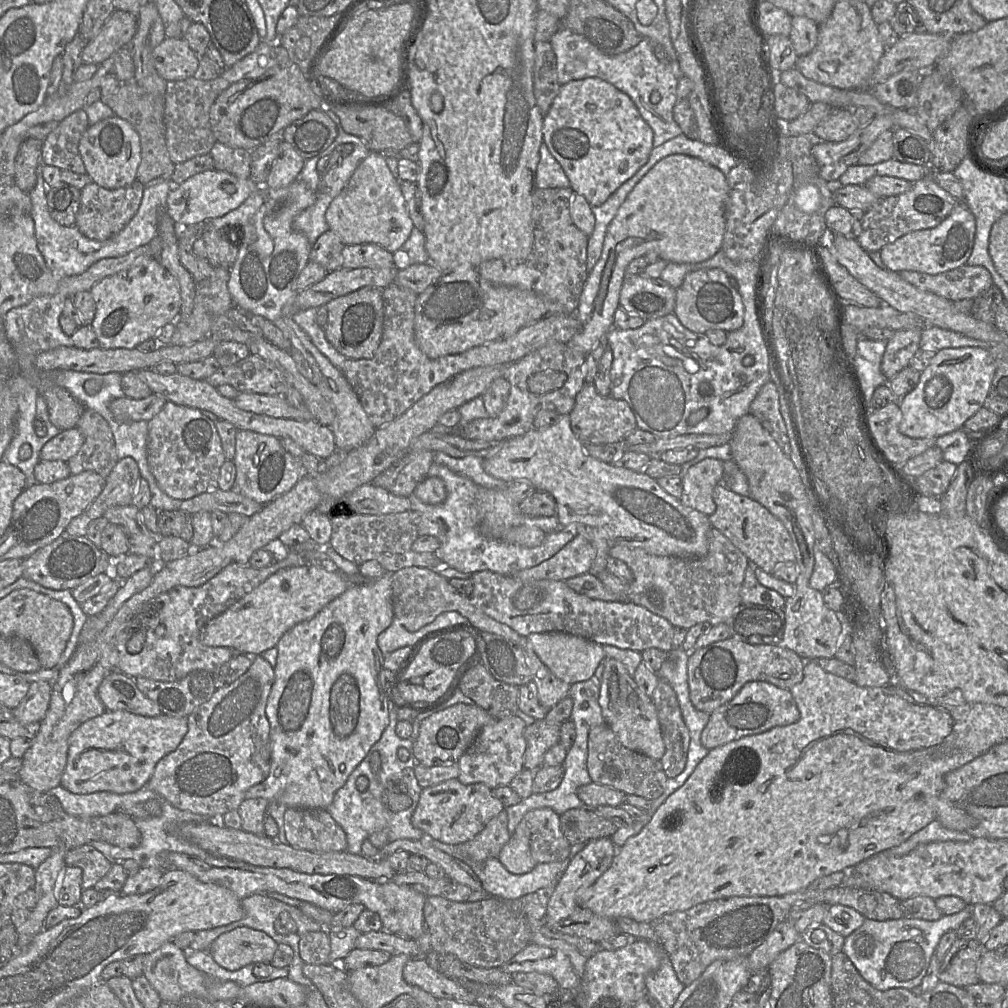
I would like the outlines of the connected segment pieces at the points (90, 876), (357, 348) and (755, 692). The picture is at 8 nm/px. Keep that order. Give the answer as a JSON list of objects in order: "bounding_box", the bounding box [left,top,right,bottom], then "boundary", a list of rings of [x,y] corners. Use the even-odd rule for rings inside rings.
[{"bounding_box":[64,843,112,890],"boundary":[[[89,843],[67,850],[64,861],[67,866],[82,870],[82,890],[93,888],[109,872],[112,865],[103,853]]]},{"bounding_box":[324,286,383,359],"boundary":[[[365,286],[329,301],[326,307],[328,319],[324,332],[329,343],[346,359],[371,359],[380,345],[383,334],[382,290]]]},{"bounding_box":[701,681,800,750],"boundary":[[[766,681],[747,682],[729,702],[710,713],[701,733],[701,743],[712,750],[744,736],[754,735],[776,726],[797,722],[800,712],[789,689],[780,688]]]}]

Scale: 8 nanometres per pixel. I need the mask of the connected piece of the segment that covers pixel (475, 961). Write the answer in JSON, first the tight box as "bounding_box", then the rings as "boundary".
{"bounding_box":[423,884,556,968],"boundary":[[[556,884],[519,898],[528,918],[519,918],[503,903],[502,898],[486,896],[478,901],[454,902],[443,896],[427,896],[423,907],[426,929],[430,935],[431,949],[449,953],[461,961],[483,968],[501,967],[531,943],[530,923],[543,921],[550,897]]]}

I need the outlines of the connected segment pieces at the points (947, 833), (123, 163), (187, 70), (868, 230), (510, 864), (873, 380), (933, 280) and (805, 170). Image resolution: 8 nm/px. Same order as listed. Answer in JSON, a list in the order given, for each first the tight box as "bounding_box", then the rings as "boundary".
[{"bounding_box":[886,820,973,855],"boundary":[[[933,820],[927,826],[914,833],[902,844],[886,850],[891,855],[906,855],[921,845],[940,841],[968,841],[973,839],[971,835],[944,827],[939,820]]]},{"bounding_box":[78,115,141,190],"boundary":[[[114,115],[90,125],[83,133],[78,149],[86,174],[91,177],[93,183],[112,190],[136,181],[141,162],[141,142],[139,134],[128,121]]]},{"bounding_box":[152,38,200,82],"boundary":[[[165,38],[152,52],[152,63],[166,82],[192,77],[200,57],[183,38]]]},{"bounding_box":[856,176,958,252],"boundary":[[[926,176],[914,182],[912,188],[905,193],[895,196],[878,197],[875,203],[864,212],[862,218],[862,231],[856,238],[857,242],[867,252],[880,251],[885,245],[893,243],[898,238],[910,232],[938,226],[950,215],[957,203],[958,200],[941,188],[931,176]]]},{"bounding_box":[498,833,537,874],"boundary":[[[514,833],[502,848],[498,859],[509,872],[514,874],[528,873],[537,865],[531,855],[529,839],[516,837]]]},{"bounding_box":[852,337,889,407],"boundary":[[[861,337],[857,343],[857,352],[852,361],[857,370],[865,400],[871,407],[874,391],[889,383],[881,371],[881,363],[888,340],[874,341]]]},{"bounding_box":[898,264,994,302],"boundary":[[[965,264],[935,275],[911,270],[902,270],[898,273],[918,289],[953,302],[975,299],[980,293],[994,285],[990,272],[983,266]]]},{"bounding_box":[772,134,835,245],"boundary":[[[806,134],[806,135],[799,135],[799,136],[784,136],[784,140],[785,140],[785,146],[787,146],[787,157],[791,161],[791,164],[792,164],[793,185],[792,185],[792,190],[791,190],[789,197],[787,199],[787,202],[785,203],[785,205],[783,206],[783,208],[780,210],[780,212],[778,214],[778,217],[773,225],[772,231],[774,231],[776,233],[788,235],[789,237],[796,239],[796,240],[804,240],[808,243],[819,245],[819,240],[820,240],[821,236],[823,235],[824,231],[828,228],[826,225],[826,222],[825,222],[825,214],[828,211],[828,209],[830,209],[832,206],[835,205],[833,193],[828,188],[827,181],[825,181],[824,179],[822,179],[820,177],[819,166],[816,162],[816,159],[814,158],[814,156],[812,154],[813,145],[816,143],[816,141],[820,141],[820,140],[816,140],[816,138],[813,134]]]}]

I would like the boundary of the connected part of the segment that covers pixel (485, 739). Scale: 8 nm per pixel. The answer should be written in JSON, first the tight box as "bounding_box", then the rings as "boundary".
{"bounding_box":[458,715,526,791],"boundary":[[[516,715],[495,719],[485,725],[458,761],[459,781],[465,785],[482,783],[493,791],[498,787],[508,786],[524,769],[526,726],[525,722]]]}

